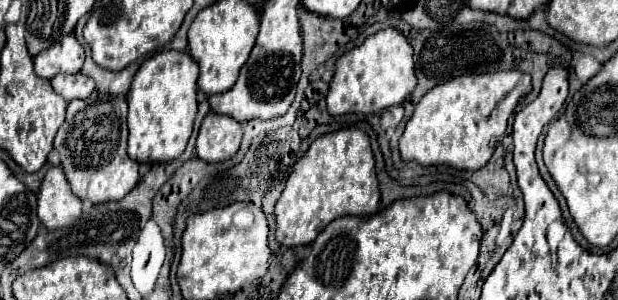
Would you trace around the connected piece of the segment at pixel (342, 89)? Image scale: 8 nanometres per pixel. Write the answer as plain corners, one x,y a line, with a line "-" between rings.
388,27
370,35
360,47
344,53
336,61
336,73
326,95
332,115
344,113
378,113
390,105
404,101
416,87
416,71
412,61
414,49
400,29

